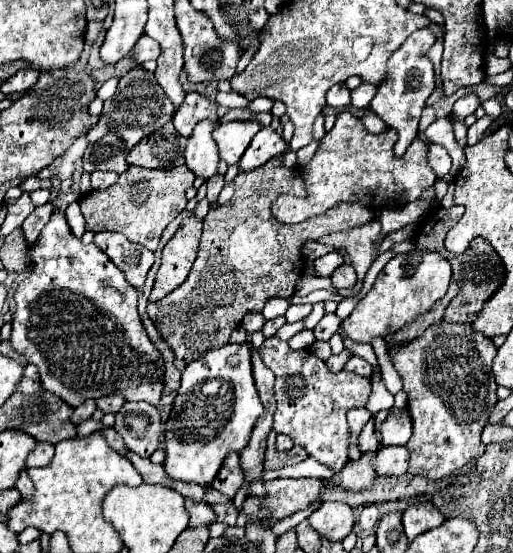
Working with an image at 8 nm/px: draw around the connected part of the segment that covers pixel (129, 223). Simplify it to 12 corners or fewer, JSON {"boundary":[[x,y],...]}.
{"boundary":[[131,166],[79,200],[89,232],[155,250],[187,206],[187,166]]}

